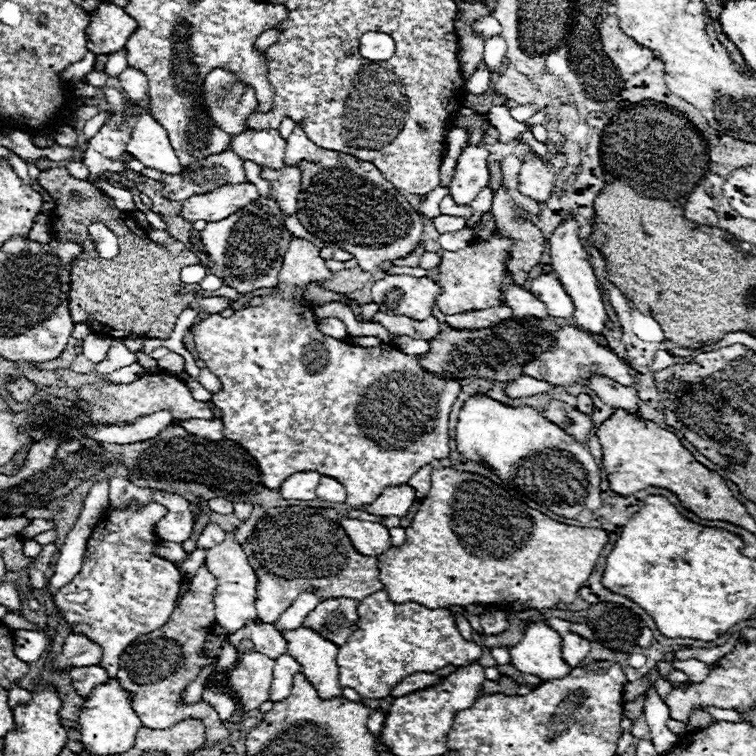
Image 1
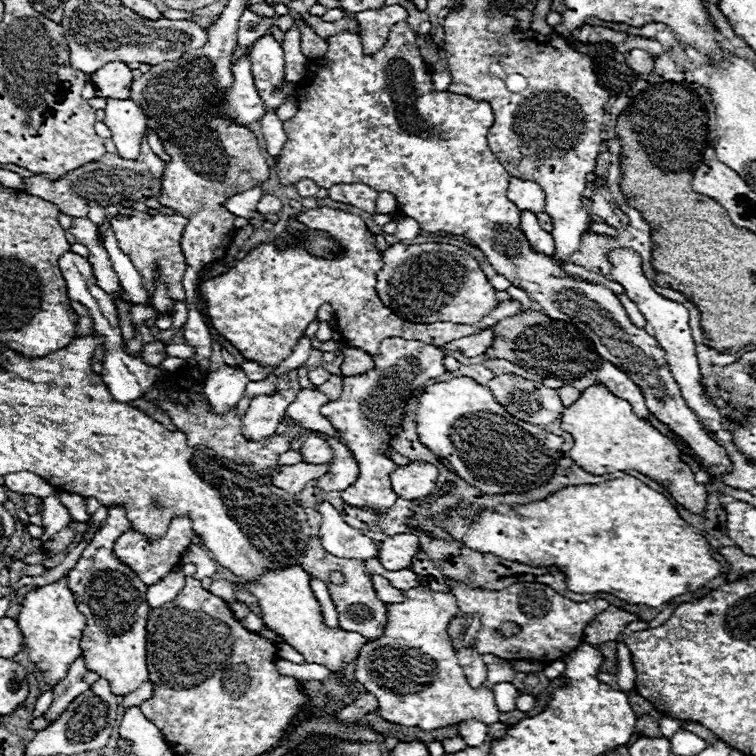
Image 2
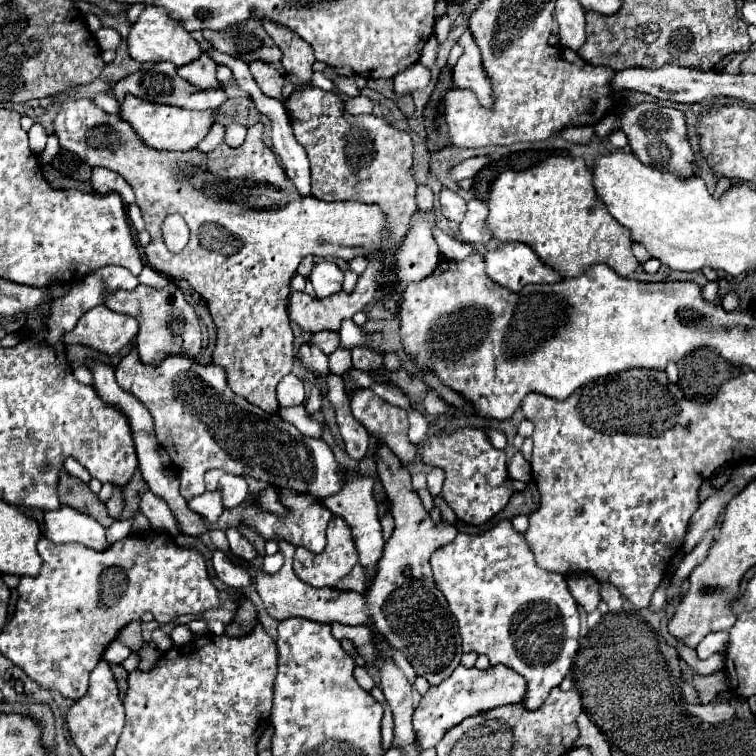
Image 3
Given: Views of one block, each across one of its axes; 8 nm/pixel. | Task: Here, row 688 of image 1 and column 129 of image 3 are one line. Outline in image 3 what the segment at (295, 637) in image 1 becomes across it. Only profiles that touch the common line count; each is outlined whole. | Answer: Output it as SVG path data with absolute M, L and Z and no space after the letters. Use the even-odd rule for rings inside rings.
M96 306L78 320L76 328L64 336L64 342L82 344L100 354L116 356L134 340L136 332L138 322L134 322L132 316L112 312L106 306Z

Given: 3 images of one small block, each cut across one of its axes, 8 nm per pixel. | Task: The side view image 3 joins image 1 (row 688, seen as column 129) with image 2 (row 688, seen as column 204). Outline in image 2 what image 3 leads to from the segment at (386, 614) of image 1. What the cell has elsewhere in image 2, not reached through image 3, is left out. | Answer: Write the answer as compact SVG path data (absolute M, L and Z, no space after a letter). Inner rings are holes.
M410 588L404 592L406 600L404 604L388 604L388 626L384 636L380 636L378 640L366 642L356 658L356 670L354 670L354 678L378 700L378 712L384 720L392 722L392 724L400 724L400 726L416 726L422 730L436 730L436 728L444 728L450 724L462 724L466 720L478 720L486 726L496 724L498 718L498 708L494 704L494 696L492 696L492 686L496 682L508 682L516 676L516 670L512 668L510 660L496 660L500 662L498 666L490 666L488 664L488 682L490 688L484 692L476 692L474 688L470 688L462 666L458 664L456 658L456 644L450 640L448 636L448 624L450 620L456 616L456 600L452 600L452 594L446 592L434 592L428 588Z

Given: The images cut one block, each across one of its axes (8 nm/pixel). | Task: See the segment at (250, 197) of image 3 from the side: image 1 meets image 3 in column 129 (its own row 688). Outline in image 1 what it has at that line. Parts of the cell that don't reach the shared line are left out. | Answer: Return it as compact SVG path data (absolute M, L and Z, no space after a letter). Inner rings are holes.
M202 566L190 580L188 592L178 600L170 620L162 626L162 630L136 638L136 642L132 642L132 646L122 652L118 670L118 680L122 688L132 694L132 708L136 710L142 726L168 728L178 720L196 716L206 726L206 744L216 744L228 736L228 730L218 720L216 710L210 704L200 702L200 712L180 712L178 698L186 684L196 678L200 668L210 662L210 658L204 656L204 636L210 632L214 622L214 590L216 578L208 572L206 566Z

